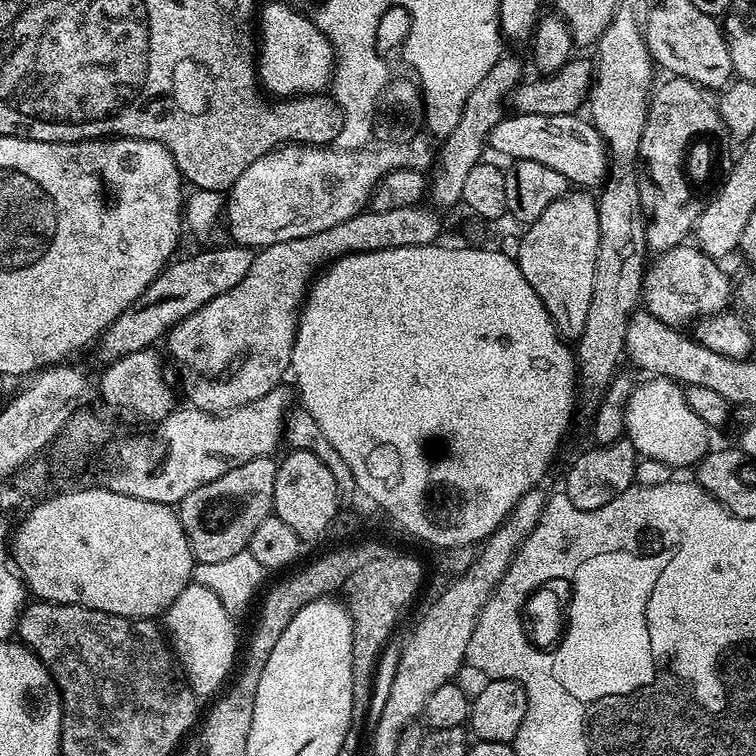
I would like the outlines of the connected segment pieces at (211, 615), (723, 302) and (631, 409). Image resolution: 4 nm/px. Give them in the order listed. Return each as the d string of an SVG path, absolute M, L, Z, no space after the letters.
M195 582L189 583L182 594L174 598L162 617L163 627L170 637L170 647L197 697L215 697L225 687L233 671L232 663L236 660L236 624L232 620L235 620L233 613L222 606L218 594Z
M685 242L676 248L669 248L657 260L660 261L653 268L651 265L645 271L644 291L642 293L643 307L654 318L673 326L688 326L699 320L701 316L715 316L717 312L723 312L729 307L734 296L733 281L731 279L728 281L727 274L716 265L719 263L713 257L707 256L707 254L700 251L699 247Z
M654 376L645 381L645 384L637 383L633 387L624 408L626 439L643 458L658 458L658 462L666 462L673 470L691 469L710 451L708 424L702 422L694 410L690 410L684 388L676 381L668 380L665 376Z

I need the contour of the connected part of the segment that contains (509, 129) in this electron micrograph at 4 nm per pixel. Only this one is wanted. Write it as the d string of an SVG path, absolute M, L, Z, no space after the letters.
M508 114L498 122L498 126L494 126L494 130L490 130L486 144L498 155L508 156L509 161L542 162L542 166L558 170L558 174L562 174L569 185L579 186L584 190L592 190L592 187L595 189L607 177L610 167L604 139L598 134L591 119L580 114Z

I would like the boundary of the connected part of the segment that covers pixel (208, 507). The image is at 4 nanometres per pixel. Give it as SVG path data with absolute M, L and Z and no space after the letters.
M272 456L254 458L226 470L222 478L198 486L186 498L180 501L178 511L182 530L192 547L192 555L201 564L222 562L234 558L234 554L245 551L258 526L267 516L273 515L274 478L277 461Z

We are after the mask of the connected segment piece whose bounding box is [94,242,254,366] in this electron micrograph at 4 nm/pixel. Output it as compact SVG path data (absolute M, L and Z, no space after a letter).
M228 242L225 248L208 248L205 252L196 252L193 256L188 256L185 260L175 259L169 263L168 267L156 275L154 282L146 286L146 290L136 299L95 341L96 360L100 366L107 366L115 362L118 358L126 358L126 354L134 354L134 350L151 348L157 342L163 341L167 332L176 324L181 324L190 314L202 310L206 302L211 302L213 298L218 298L218 294L226 294L233 286L238 286L242 278L246 278L246 273L250 270L250 262L254 255L253 249L246 248L242 244Z

